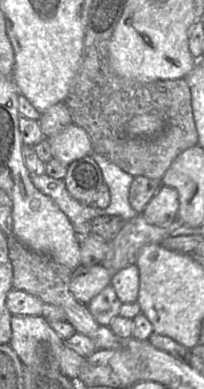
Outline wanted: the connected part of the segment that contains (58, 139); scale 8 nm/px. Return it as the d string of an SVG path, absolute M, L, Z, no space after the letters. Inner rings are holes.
M73 123L48 140L52 157L66 166L85 156L89 156L93 151L92 142L87 132Z

